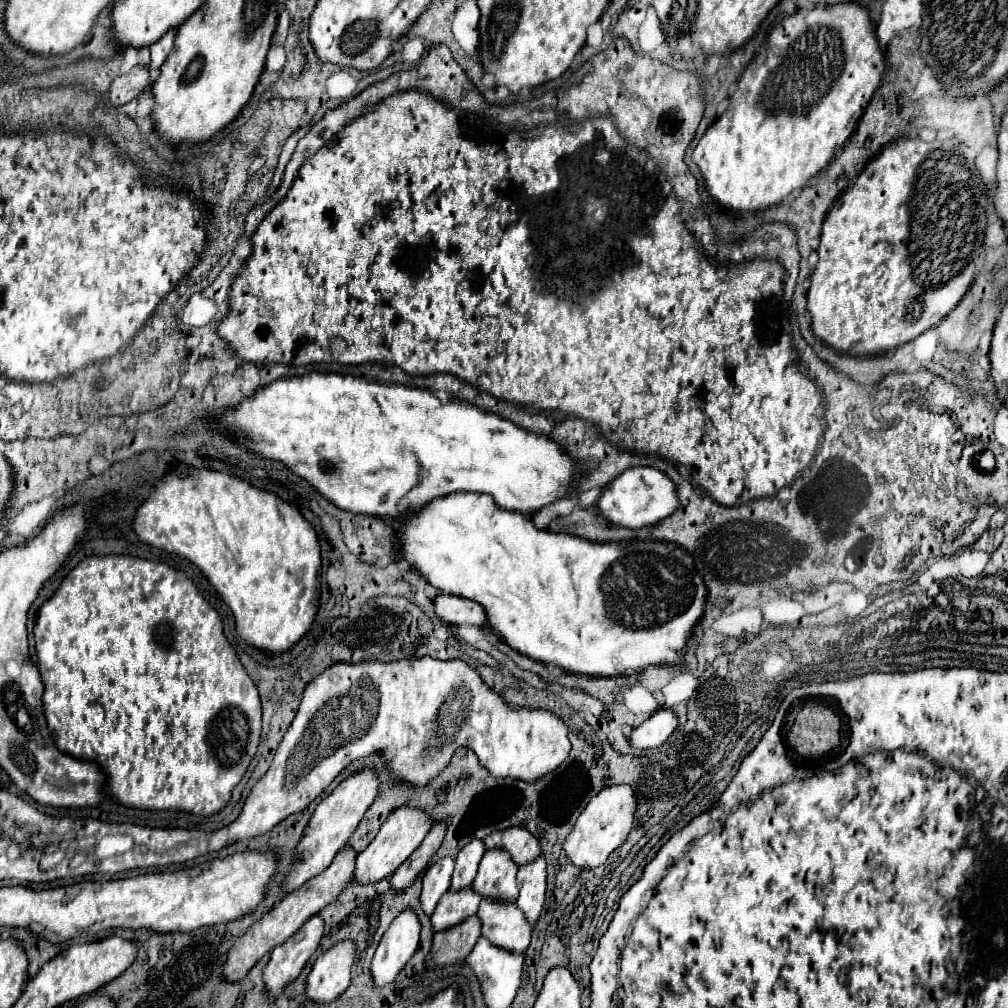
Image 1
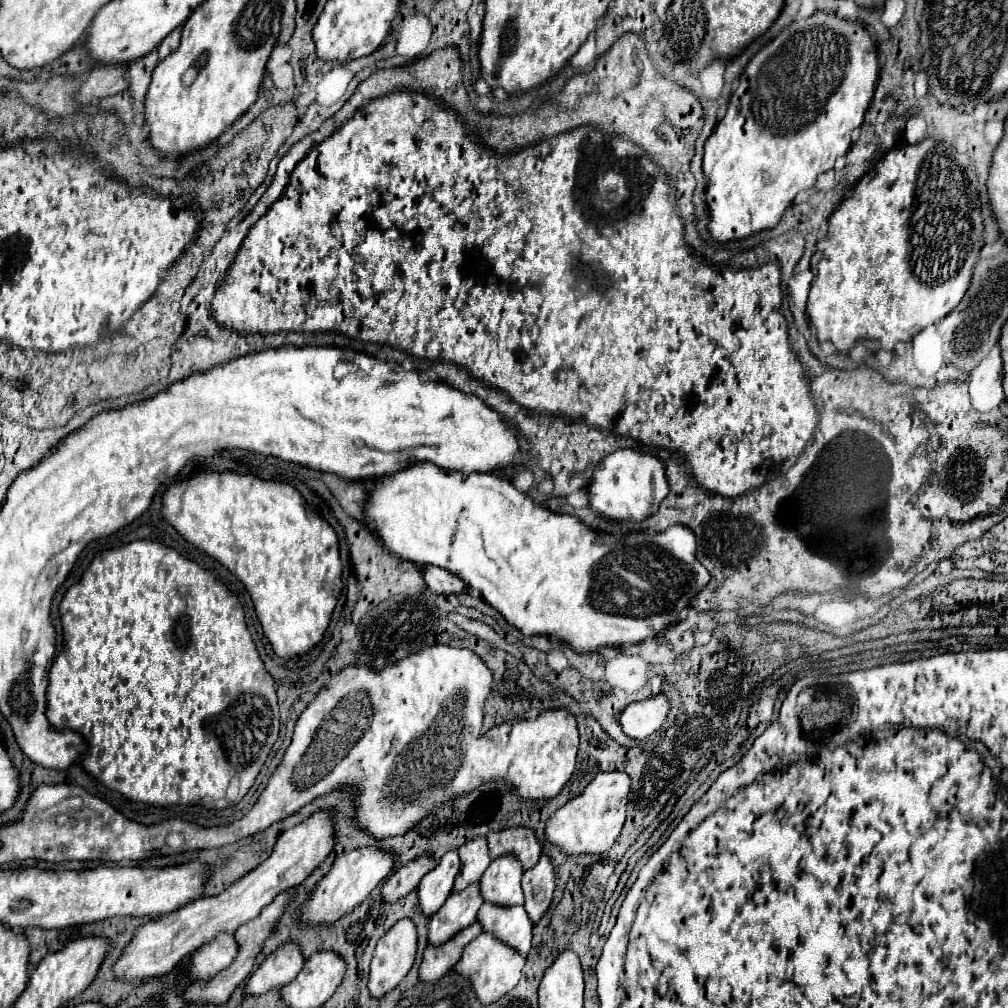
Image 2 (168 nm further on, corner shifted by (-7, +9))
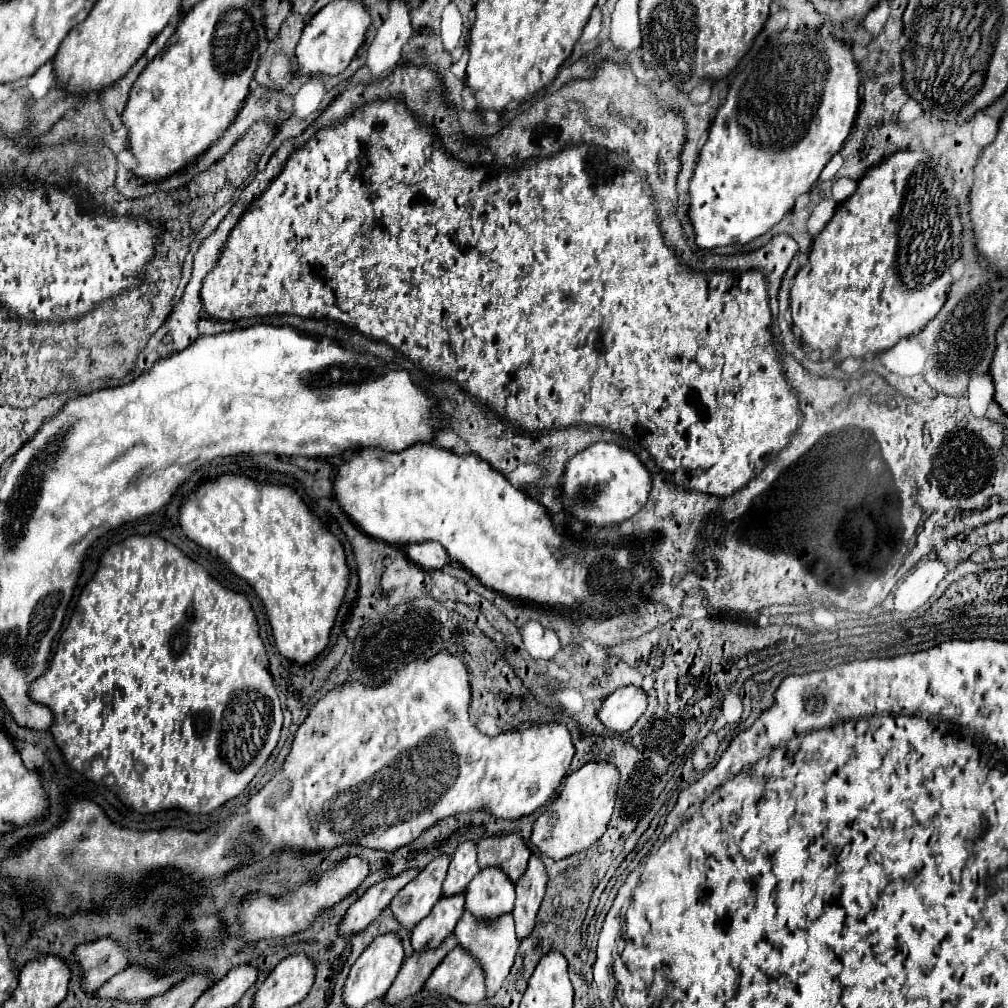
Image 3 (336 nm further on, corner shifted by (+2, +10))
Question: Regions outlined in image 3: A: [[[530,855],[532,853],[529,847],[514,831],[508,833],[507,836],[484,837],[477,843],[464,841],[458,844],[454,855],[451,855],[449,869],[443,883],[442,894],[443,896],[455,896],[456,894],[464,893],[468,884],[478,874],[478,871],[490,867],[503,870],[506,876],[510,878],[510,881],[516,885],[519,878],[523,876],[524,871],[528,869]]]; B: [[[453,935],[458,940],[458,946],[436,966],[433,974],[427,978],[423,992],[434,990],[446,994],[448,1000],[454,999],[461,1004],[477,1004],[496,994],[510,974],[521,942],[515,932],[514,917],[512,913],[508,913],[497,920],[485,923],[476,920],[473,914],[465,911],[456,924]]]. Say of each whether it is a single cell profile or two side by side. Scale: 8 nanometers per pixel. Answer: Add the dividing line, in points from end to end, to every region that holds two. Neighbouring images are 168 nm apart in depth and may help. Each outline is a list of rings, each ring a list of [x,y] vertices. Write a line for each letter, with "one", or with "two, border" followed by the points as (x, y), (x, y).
A: two, border (477, 843), (476, 862), (481, 868)
B: two, border (458, 945), (472, 956), (484, 972), (486, 996)

